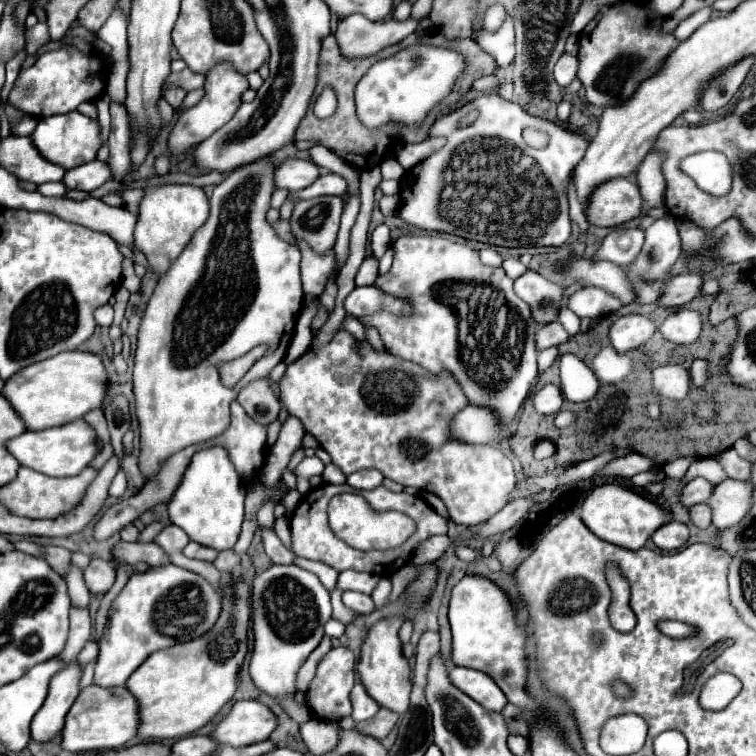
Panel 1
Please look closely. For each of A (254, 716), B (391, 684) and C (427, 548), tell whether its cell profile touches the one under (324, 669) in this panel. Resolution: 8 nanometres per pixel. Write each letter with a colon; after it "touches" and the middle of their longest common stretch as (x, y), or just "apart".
A: apart
B: touches (355, 669)
C: apart

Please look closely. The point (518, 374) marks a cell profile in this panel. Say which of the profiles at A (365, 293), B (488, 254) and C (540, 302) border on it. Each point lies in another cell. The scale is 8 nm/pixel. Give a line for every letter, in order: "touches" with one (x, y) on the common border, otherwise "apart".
A: touches (388, 310)
B: touches (483, 263)
C: touches (525, 302)

